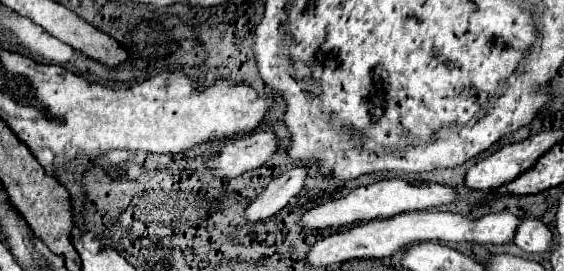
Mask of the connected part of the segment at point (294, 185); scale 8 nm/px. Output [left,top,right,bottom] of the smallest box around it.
[246,165,308,221]

